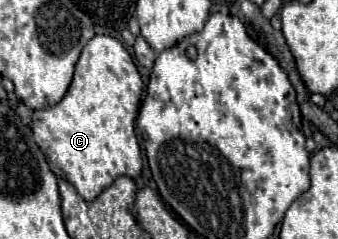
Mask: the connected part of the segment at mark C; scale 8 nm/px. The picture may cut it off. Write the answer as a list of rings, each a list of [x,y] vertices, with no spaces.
[[[95,35],[81,51],[73,83],[65,97],[43,111],[33,111],[33,135],[57,179],[69,181],[77,193],[93,201],[117,177],[139,177],[143,169],[135,119],[143,95],[143,79],[127,49],[109,35]]]

